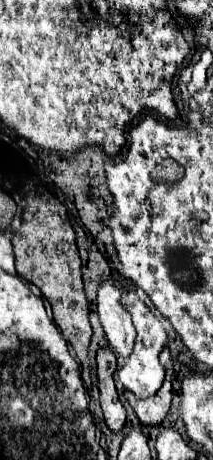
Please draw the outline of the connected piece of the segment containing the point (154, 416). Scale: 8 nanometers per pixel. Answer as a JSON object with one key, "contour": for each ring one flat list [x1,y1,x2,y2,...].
{"contour":[[169,346,163,348,163,352,159,354,159,360,161,364,165,366,165,382,163,386,155,392,155,396,151,398,145,398,145,400,139,400,135,398,131,392,125,392,125,398,127,402,133,406,133,410,137,412,139,420,143,424,159,424,169,406,171,406,171,378,173,378,173,364,171,364,171,354,169,354]]}

